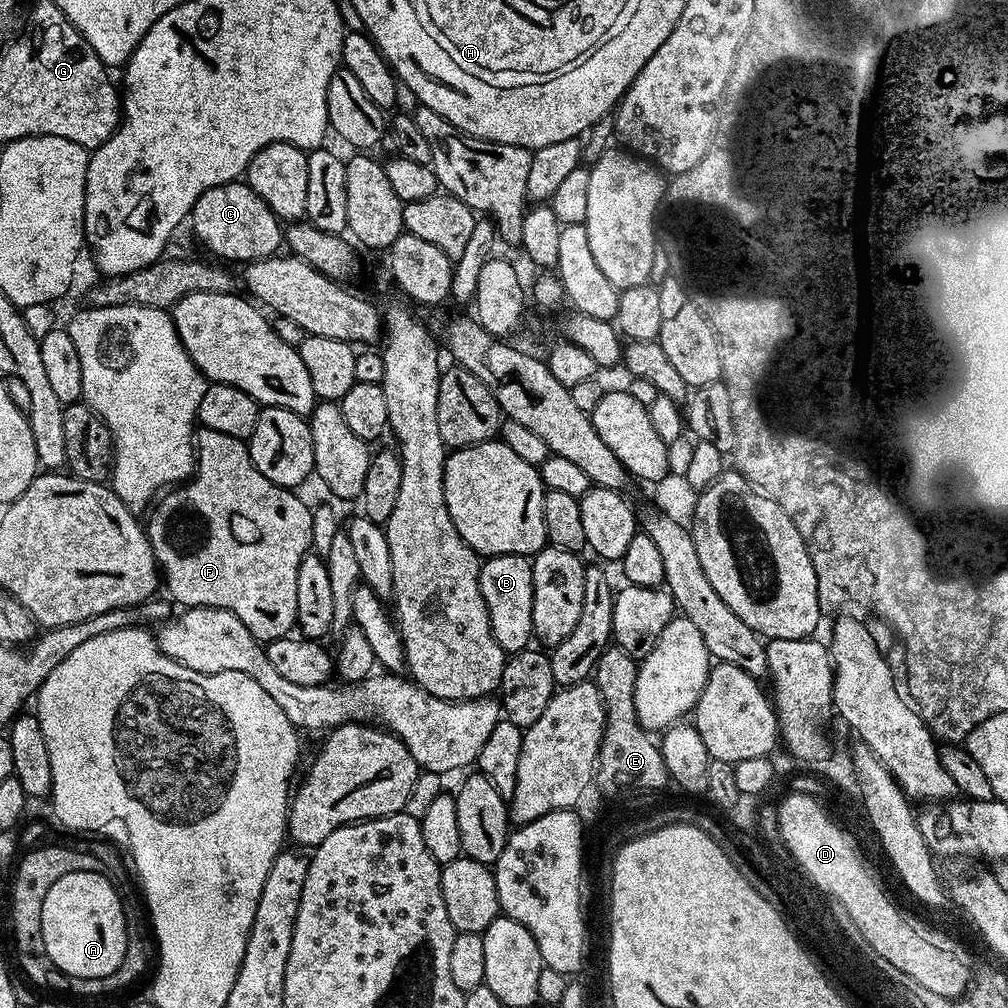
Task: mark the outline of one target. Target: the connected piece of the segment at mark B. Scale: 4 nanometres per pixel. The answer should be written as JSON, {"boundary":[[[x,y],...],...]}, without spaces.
{"boundary":[[[489,556],[480,566],[480,589],[486,602],[492,633],[505,654],[525,651],[533,643],[534,586],[532,570],[534,564],[526,556]]]}

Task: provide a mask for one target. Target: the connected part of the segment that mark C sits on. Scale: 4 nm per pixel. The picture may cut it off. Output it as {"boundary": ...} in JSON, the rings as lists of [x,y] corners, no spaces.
{"boundary":[[[247,182],[214,186],[198,198],[190,215],[193,218],[195,239],[204,243],[221,261],[240,260],[241,265],[275,256],[282,248],[282,224],[278,217],[254,194]]]}

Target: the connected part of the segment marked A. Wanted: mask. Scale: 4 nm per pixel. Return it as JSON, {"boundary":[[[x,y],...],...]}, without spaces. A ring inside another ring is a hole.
{"boundary":[[[75,872],[74,874],[66,874],[62,878],[58,878],[58,882],[54,882],[54,886],[50,886],[50,890],[46,890],[46,898],[42,902],[42,937],[45,942],[45,950],[43,954],[48,957],[54,966],[65,973],[68,977],[77,980],[89,980],[95,982],[100,978],[104,978],[108,974],[114,973],[118,966],[121,965],[123,955],[126,954],[127,948],[127,926],[130,923],[129,917],[124,917],[124,904],[120,901],[120,896],[116,893],[116,888],[107,880],[104,872]]]}

